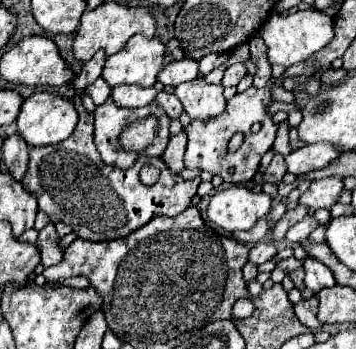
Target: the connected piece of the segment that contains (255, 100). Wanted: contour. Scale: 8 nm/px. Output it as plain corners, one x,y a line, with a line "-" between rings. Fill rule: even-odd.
302,61
298,65
288,67
282,77
272,79
270,85
264,85
262,89
250,87
242,93
236,93
232,99
226,101
226,109
218,115
218,117
210,117
210,121
190,121
190,125
184,127
186,135
188,135
188,145
186,145
186,155
184,155
184,163
186,167
198,167
204,171
210,171
214,175
220,175
226,183
238,185
238,183
246,183
250,181
260,165
260,159
264,157
264,153
268,149
272,149
272,143
276,139
276,131
278,125
272,121
272,113
268,113
268,105
272,103
272,85
282,85
282,81
286,77
310,77
312,73
318,71
318,63
316,61
-
254,123
262,123
262,129
258,133
250,133
250,127
-
236,133
244,133
244,143
238,151
230,151
228,143
230,137

